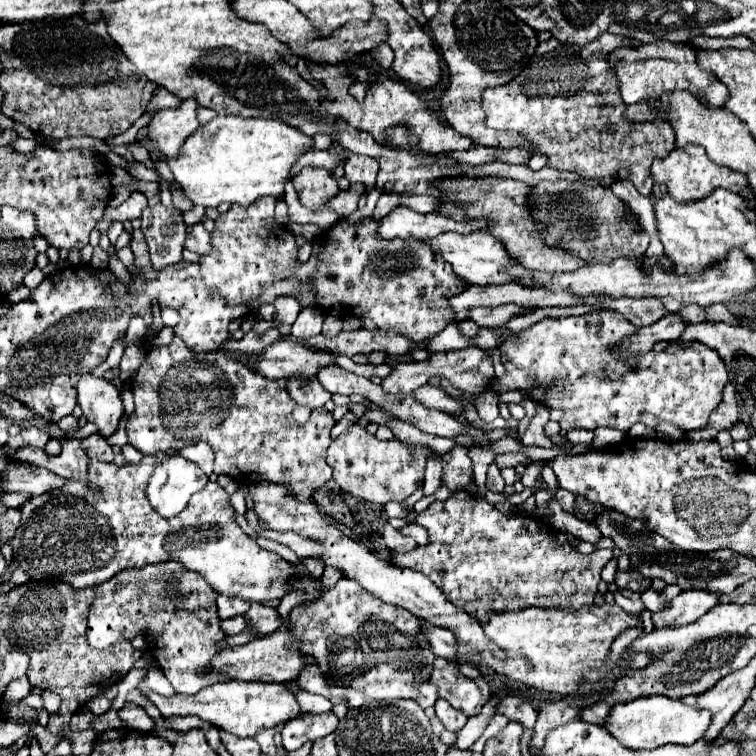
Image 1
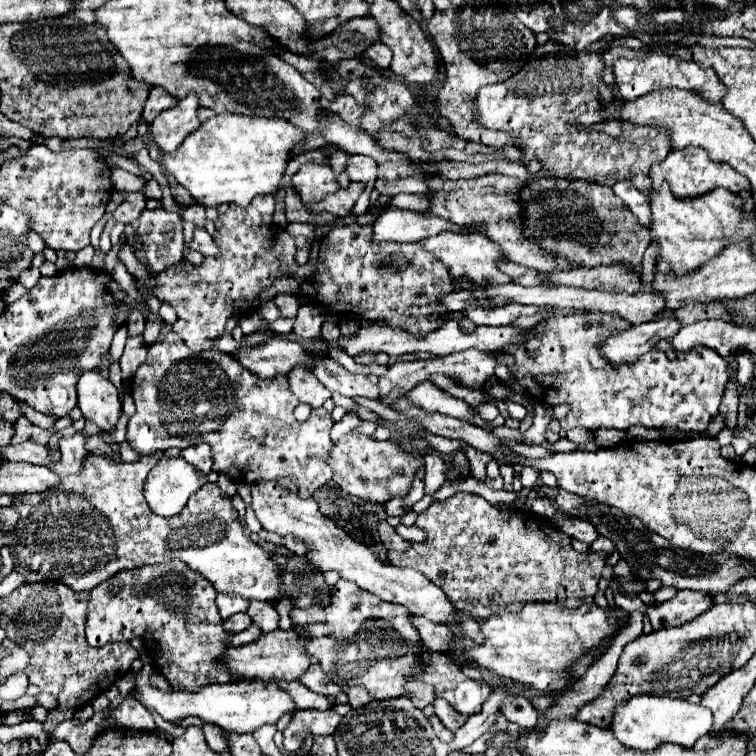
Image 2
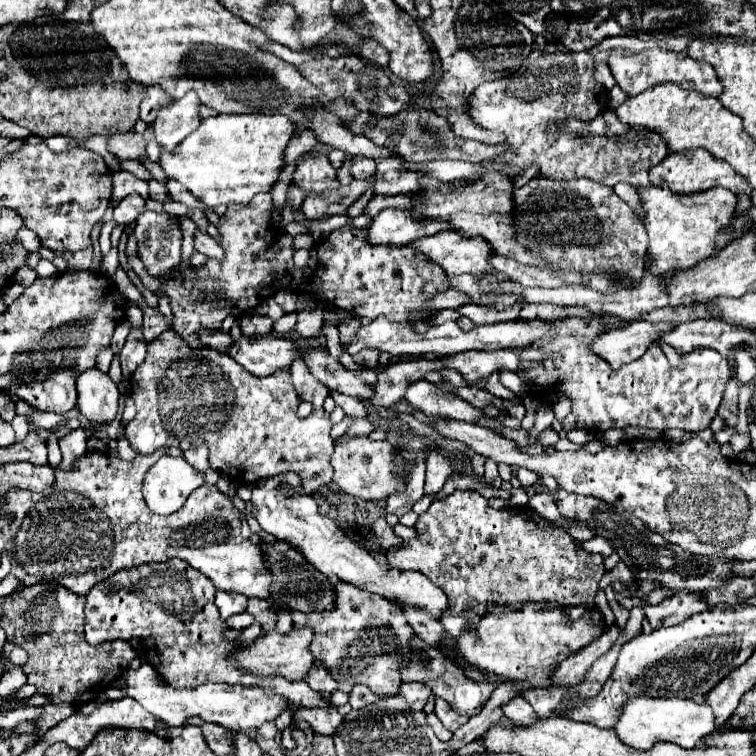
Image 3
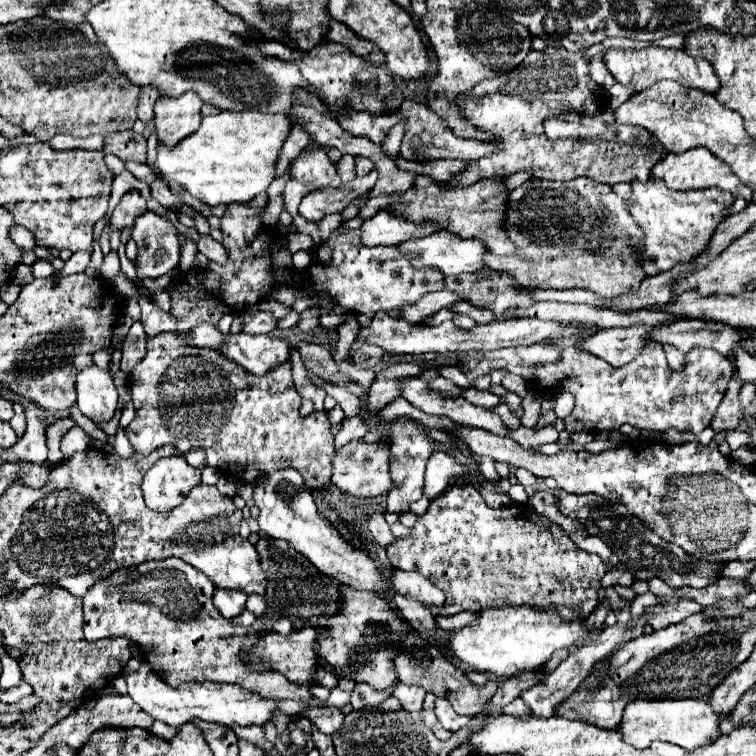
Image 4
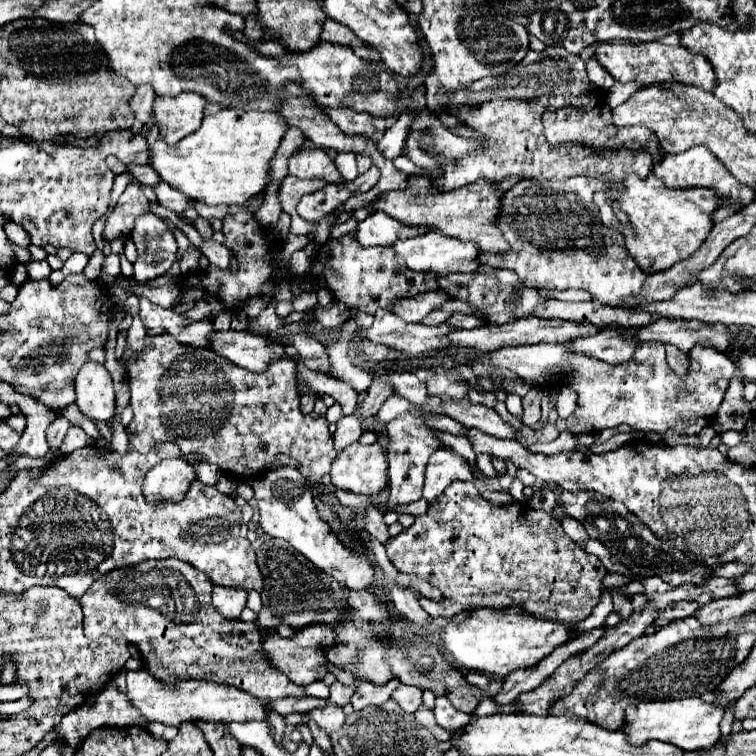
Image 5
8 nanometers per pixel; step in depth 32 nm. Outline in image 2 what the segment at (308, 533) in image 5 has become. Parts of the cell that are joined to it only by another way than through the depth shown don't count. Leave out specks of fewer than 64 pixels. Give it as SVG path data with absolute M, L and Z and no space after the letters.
M288 478L276 480L276 482L252 484L252 508L258 516L258 520L262 522L262 528L278 532L278 534L294 534L300 540L304 540L306 544L310 544L312 550L308 554L308 560L314 562L322 572L334 570L340 574L340 578L356 582L360 588L376 594L384 602L402 604L412 614L426 616L428 620L432 620L436 624L452 624L456 620L460 626L462 638L472 638L472 642L478 642L478 644L484 642L478 622L466 614L456 614L456 608L448 602L444 592L436 584L428 582L428 578L424 578L424 574L418 574L416 570L404 570L404 568L398 568L398 566L378 560L364 544L350 538L330 518L322 516L318 510L318 504L312 498L308 498L308 502L298 498L298 492L294 488L296 488L294 482Z

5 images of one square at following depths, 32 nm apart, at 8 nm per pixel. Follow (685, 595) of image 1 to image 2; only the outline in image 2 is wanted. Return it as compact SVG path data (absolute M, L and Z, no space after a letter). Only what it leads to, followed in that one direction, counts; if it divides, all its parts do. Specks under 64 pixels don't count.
M680 590L672 600L662 602L662 606L646 608L650 622L654 628L668 628L668 626L680 626L684 622L694 620L710 610L714 604L710 594L704 592L692 592L692 590Z

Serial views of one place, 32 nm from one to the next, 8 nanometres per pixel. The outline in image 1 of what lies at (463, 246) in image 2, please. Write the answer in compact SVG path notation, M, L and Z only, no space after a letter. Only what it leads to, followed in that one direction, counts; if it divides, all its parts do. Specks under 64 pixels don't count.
M444 232L436 238L430 240L430 246L446 260L452 264L454 272L462 278L466 278L470 284L478 284L478 286L488 286L488 284L508 284L514 278L508 274L508 266L518 264L508 250L504 248L504 244L496 238L492 238L492 234L484 232L474 232L474 234L456 234L456 232Z

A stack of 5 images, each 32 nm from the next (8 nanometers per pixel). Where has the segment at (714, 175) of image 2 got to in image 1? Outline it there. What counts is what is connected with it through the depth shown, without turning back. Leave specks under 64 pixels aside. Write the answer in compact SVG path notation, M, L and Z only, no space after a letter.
M684 146L674 148L666 158L655 160L651 172L658 184L666 186L666 192L676 198L676 202L694 202L696 198L706 198L716 188L726 188L734 193L739 193L749 186L746 176L739 172L732 172L730 168L714 164L702 146Z

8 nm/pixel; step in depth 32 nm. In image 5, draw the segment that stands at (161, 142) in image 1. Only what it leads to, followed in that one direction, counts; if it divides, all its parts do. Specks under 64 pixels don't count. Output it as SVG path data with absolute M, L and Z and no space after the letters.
M182 92L180 96L158 96L154 102L154 120L160 136L172 146L180 138L200 128L206 100L196 92Z

